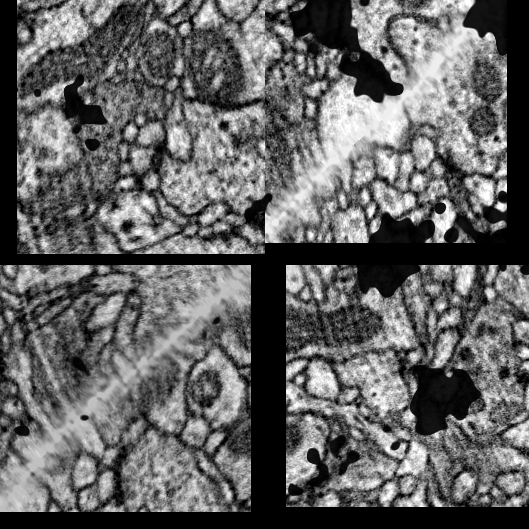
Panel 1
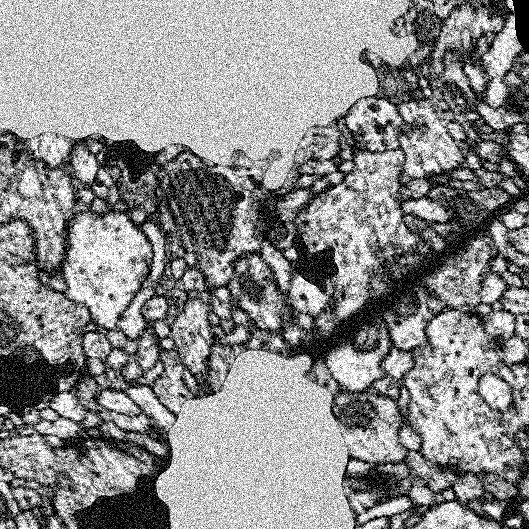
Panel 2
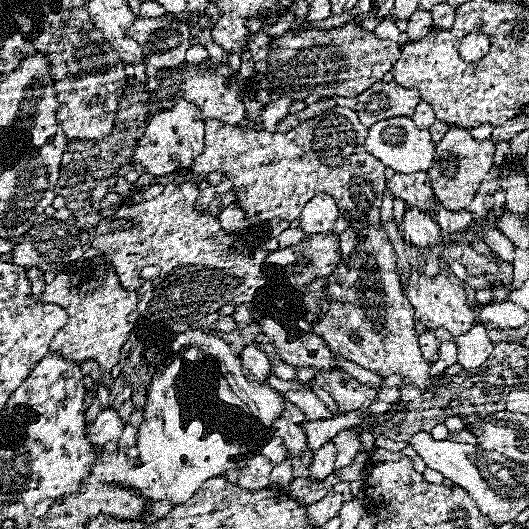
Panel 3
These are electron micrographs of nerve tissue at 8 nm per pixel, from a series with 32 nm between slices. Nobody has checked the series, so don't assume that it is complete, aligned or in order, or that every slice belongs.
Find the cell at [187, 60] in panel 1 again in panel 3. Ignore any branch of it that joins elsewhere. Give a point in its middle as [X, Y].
[99, 318]

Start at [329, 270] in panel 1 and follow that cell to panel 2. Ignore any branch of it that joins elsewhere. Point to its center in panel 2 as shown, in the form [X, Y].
[250, 284]

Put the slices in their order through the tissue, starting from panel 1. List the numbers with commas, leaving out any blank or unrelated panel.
1, 2, 3

